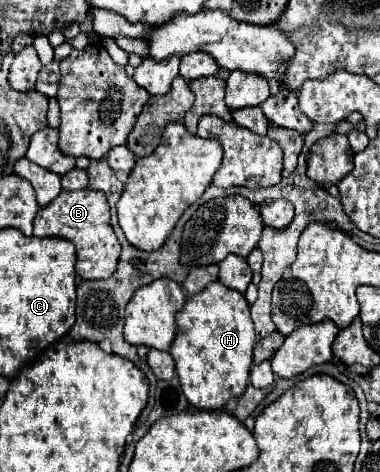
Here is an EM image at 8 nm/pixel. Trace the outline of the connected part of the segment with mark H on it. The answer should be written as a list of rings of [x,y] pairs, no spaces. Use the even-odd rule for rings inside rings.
[[[220,281],[210,283],[206,291],[190,295],[176,315],[178,333],[170,345],[170,355],[176,363],[176,373],[182,391],[192,407],[196,409],[222,409],[230,397],[240,397],[248,385],[248,375],[252,369],[252,349],[256,343],[254,325],[250,319],[250,307],[242,293],[222,285]]]

